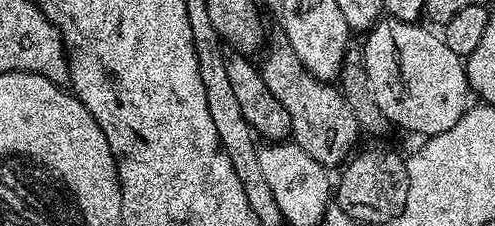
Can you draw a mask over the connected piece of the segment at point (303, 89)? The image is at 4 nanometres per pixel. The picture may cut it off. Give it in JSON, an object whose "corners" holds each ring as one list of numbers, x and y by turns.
{"corners":[[287,42,272,43,264,52,265,60,259,63,259,70,264,84,291,116,292,142,297,143,307,157,315,157,322,167,340,168,354,154,357,135,362,134,355,113,332,82,316,79,307,71]]}

